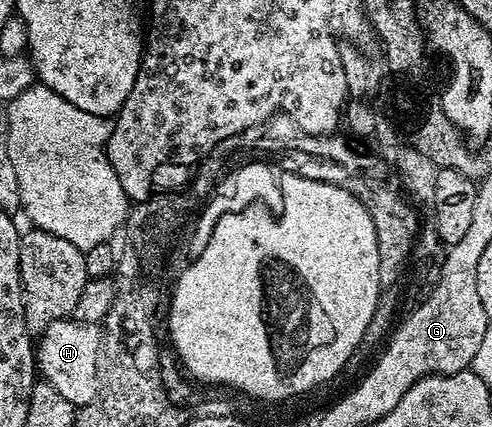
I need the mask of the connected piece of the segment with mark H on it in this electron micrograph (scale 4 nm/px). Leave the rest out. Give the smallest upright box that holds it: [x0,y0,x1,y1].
[36,318,104,406]

